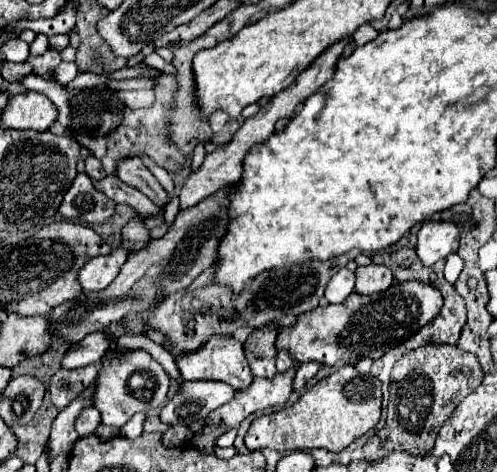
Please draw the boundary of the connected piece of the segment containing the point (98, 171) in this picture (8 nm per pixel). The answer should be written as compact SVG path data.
M88 156L84 162L86 162L86 174L88 174L90 178L100 180L100 178L104 178L104 176L106 176L106 174L104 174L104 168L102 168L102 162L100 162L98 158Z

